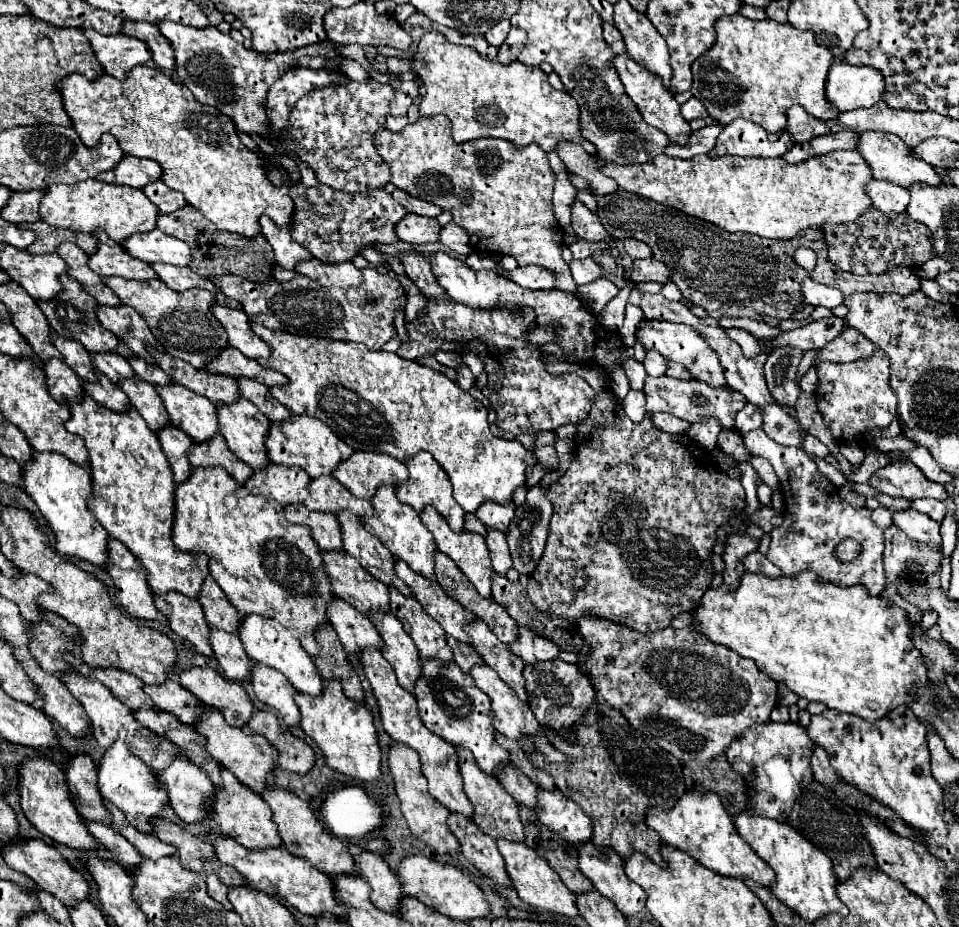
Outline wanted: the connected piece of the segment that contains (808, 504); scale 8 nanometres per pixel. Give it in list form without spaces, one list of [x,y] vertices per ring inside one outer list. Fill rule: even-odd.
[[[760,428],[752,430],[752,432],[746,432],[742,438],[744,438],[744,446],[750,454],[762,456],[774,466],[778,482],[780,482],[780,490],[782,490],[782,496],[784,496],[784,504],[786,504],[784,522],[776,528],[776,532],[770,532],[772,544],[770,544],[770,550],[766,554],[766,558],[774,566],[778,566],[782,570],[782,574],[788,576],[788,578],[794,578],[794,576],[808,570],[808,572],[814,572],[818,576],[818,580],[822,580],[820,584],[834,584],[834,586],[864,584],[872,596],[878,596],[886,586],[886,576],[884,576],[884,566],[882,566],[884,536],[882,536],[882,530],[872,524],[870,510],[868,508],[858,510],[858,508],[852,508],[846,502],[840,502],[838,500],[838,488],[826,476],[820,474],[816,462],[800,446],[782,446],[782,444],[774,442],[770,436],[766,436],[766,432],[760,430]],[[844,538],[854,538],[854,540],[862,542],[862,552],[852,562],[840,562],[834,556],[834,546],[840,544]]]

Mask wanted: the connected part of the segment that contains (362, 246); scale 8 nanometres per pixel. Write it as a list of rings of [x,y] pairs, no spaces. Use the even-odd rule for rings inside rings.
[[[298,182],[290,186],[290,196],[296,204],[296,224],[292,224],[292,238],[300,242],[306,250],[310,250],[314,258],[326,264],[352,262],[352,258],[356,258],[362,250],[374,250],[376,242],[398,242],[396,224],[408,214],[384,188],[346,194],[322,184],[306,188]]]

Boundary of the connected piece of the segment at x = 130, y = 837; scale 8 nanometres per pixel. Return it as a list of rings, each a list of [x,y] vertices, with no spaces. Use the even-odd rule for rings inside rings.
[[[104,800],[104,806],[108,812],[112,812],[112,826],[144,856],[148,856],[150,860],[158,860],[162,856],[174,856],[176,854],[176,848],[172,844],[164,844],[160,842],[154,834],[144,834],[144,832],[138,832],[136,828],[130,828],[128,822],[124,820],[124,814],[112,806],[108,800]]]

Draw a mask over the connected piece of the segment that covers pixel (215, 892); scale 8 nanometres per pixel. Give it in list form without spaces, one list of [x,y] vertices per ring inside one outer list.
[[[208,872],[206,876],[204,876],[204,880],[206,880],[206,886],[208,886],[208,894],[214,898],[214,900],[218,900],[226,910],[228,908],[232,908],[232,904],[228,902],[228,886],[226,884],[222,884],[218,878],[216,878],[216,874],[214,872]]]

